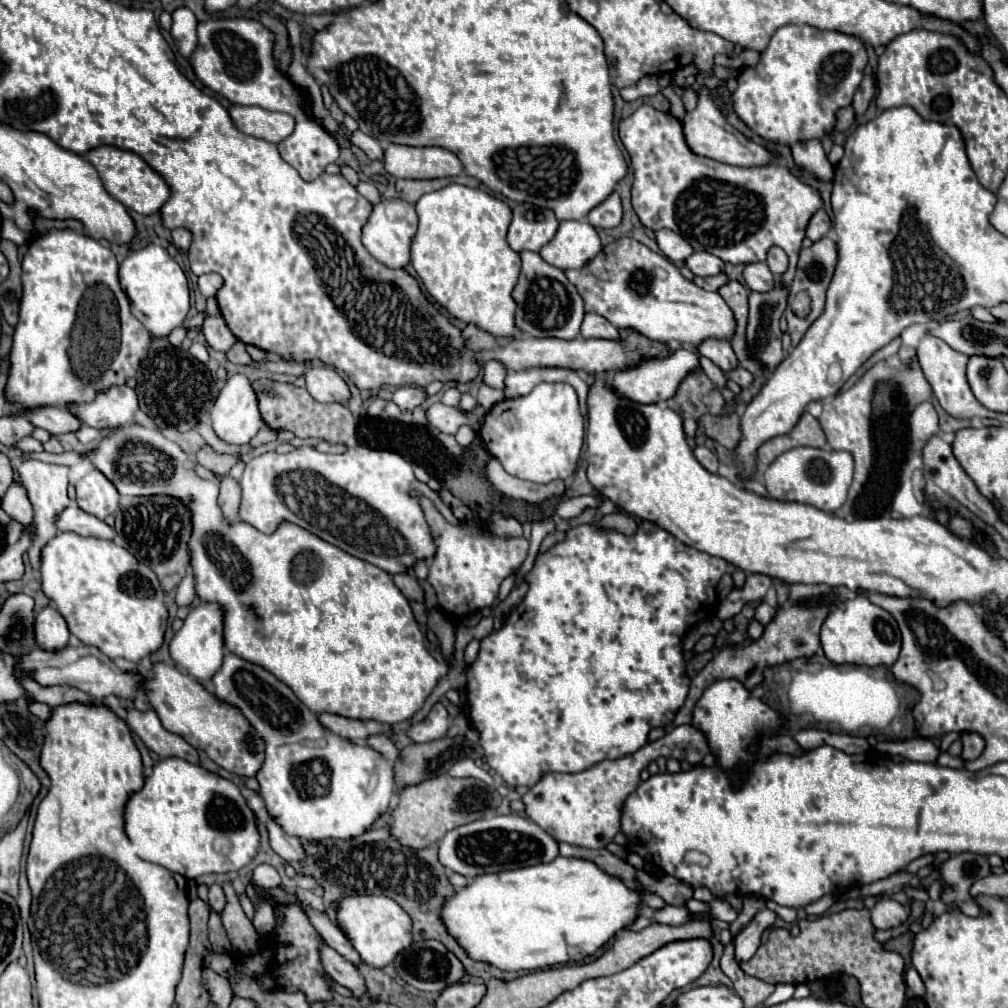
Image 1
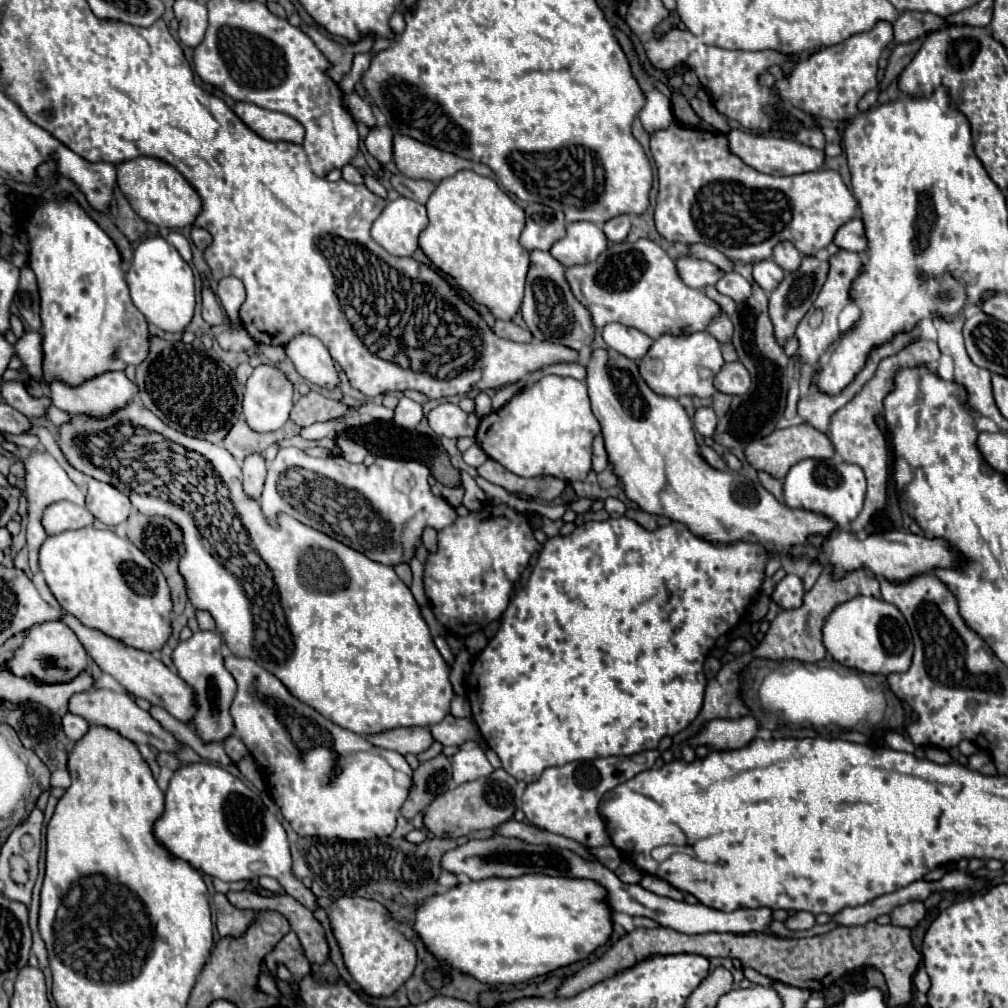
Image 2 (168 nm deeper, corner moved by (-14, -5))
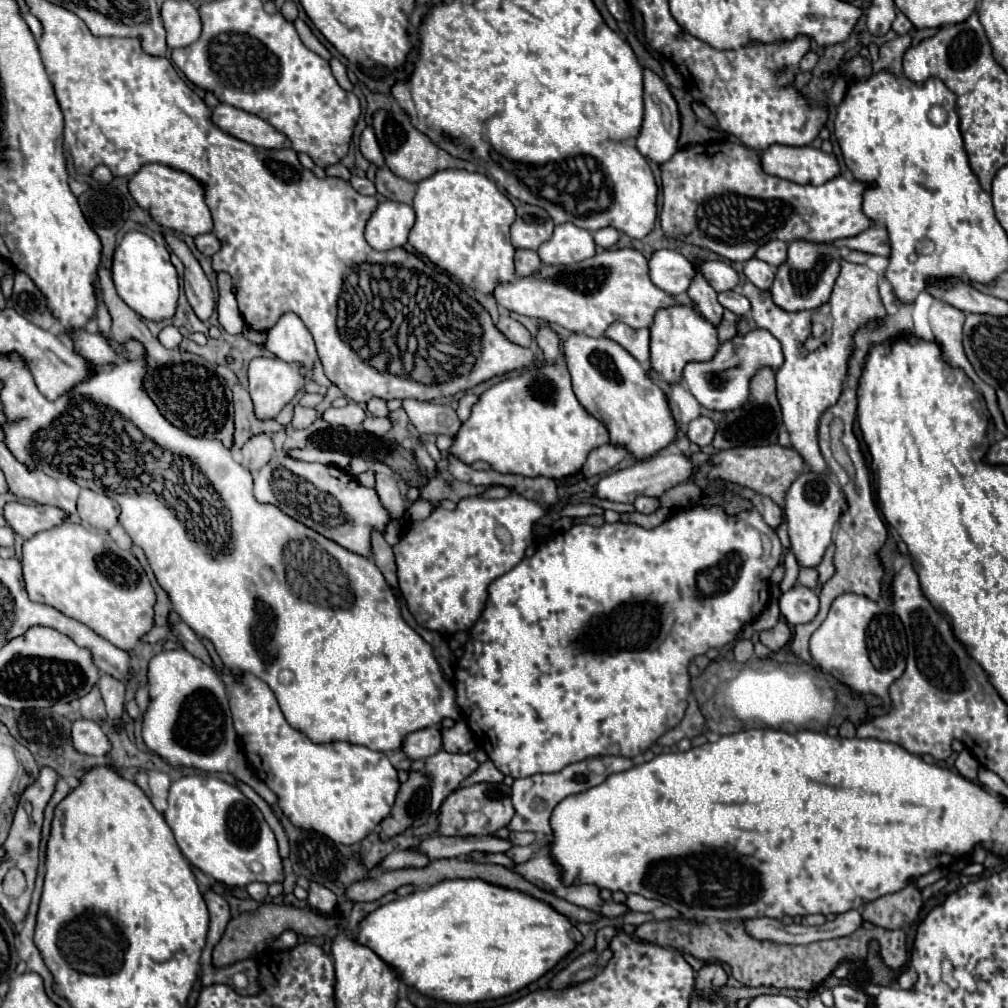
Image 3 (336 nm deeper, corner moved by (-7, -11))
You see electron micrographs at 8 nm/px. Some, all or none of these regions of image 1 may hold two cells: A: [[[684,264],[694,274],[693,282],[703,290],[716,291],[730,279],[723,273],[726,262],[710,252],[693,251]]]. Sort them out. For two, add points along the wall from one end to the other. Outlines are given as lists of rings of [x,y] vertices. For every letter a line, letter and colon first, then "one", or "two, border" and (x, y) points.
A: two, border (722, 273), (703, 276), (694, 275)

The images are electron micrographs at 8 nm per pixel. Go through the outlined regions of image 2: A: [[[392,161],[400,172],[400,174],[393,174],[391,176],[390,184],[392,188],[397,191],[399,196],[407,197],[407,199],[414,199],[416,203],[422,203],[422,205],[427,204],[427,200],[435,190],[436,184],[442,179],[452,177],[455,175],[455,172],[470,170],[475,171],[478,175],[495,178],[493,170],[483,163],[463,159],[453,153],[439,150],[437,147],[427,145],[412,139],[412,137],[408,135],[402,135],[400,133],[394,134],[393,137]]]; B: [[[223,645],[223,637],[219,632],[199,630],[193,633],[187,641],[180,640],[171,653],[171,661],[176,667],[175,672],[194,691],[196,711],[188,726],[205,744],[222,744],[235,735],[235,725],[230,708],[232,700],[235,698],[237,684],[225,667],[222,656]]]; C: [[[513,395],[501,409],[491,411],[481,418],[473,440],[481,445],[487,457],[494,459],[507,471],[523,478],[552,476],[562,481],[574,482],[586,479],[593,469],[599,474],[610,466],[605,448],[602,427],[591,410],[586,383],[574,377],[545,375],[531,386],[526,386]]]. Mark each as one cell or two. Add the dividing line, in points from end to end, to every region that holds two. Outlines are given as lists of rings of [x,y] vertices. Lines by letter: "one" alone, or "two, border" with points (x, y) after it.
A: two, border (400, 174), (411, 178), (424, 178), (436, 183)
B: one
C: two, border (601, 434), (598, 434), (592, 441), (592, 468)

